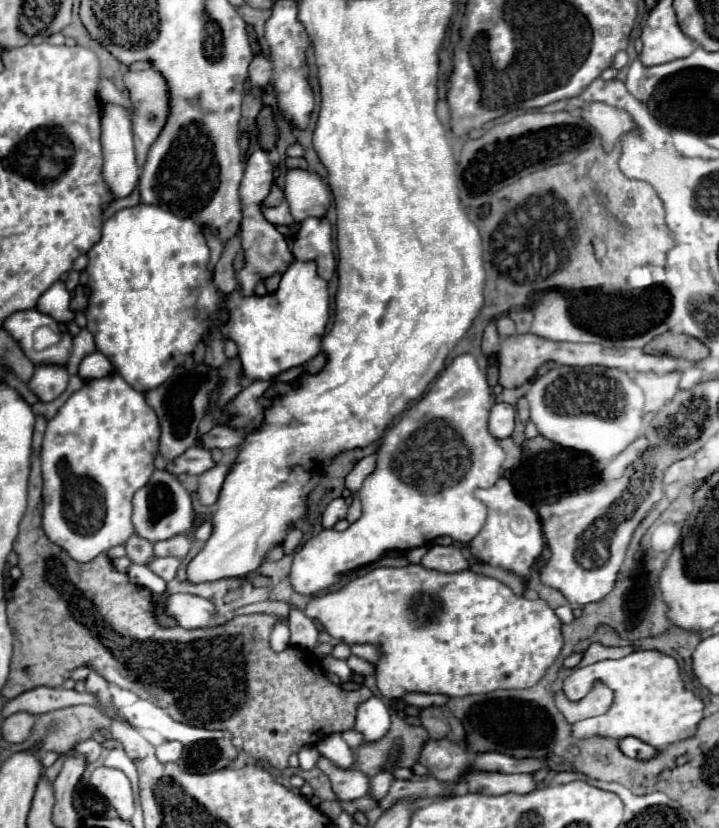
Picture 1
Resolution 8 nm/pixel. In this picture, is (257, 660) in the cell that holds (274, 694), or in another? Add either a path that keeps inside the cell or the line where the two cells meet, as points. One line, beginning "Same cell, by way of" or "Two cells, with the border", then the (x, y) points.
Same cell, by way of (277, 688)

